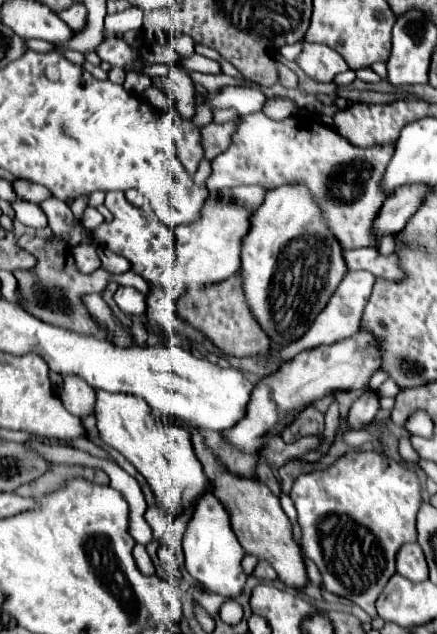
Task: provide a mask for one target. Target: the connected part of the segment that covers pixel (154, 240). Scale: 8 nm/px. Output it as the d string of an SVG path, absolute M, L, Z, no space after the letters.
M108 191L104 205L114 215L114 221L102 223L94 229L94 237L98 245L126 257L134 273L142 275L150 283L158 283L162 271L166 271L170 265L170 259L174 259L174 231L158 223L158 219L154 221L152 217L148 217L143 209L130 205L124 193L120 191Z

